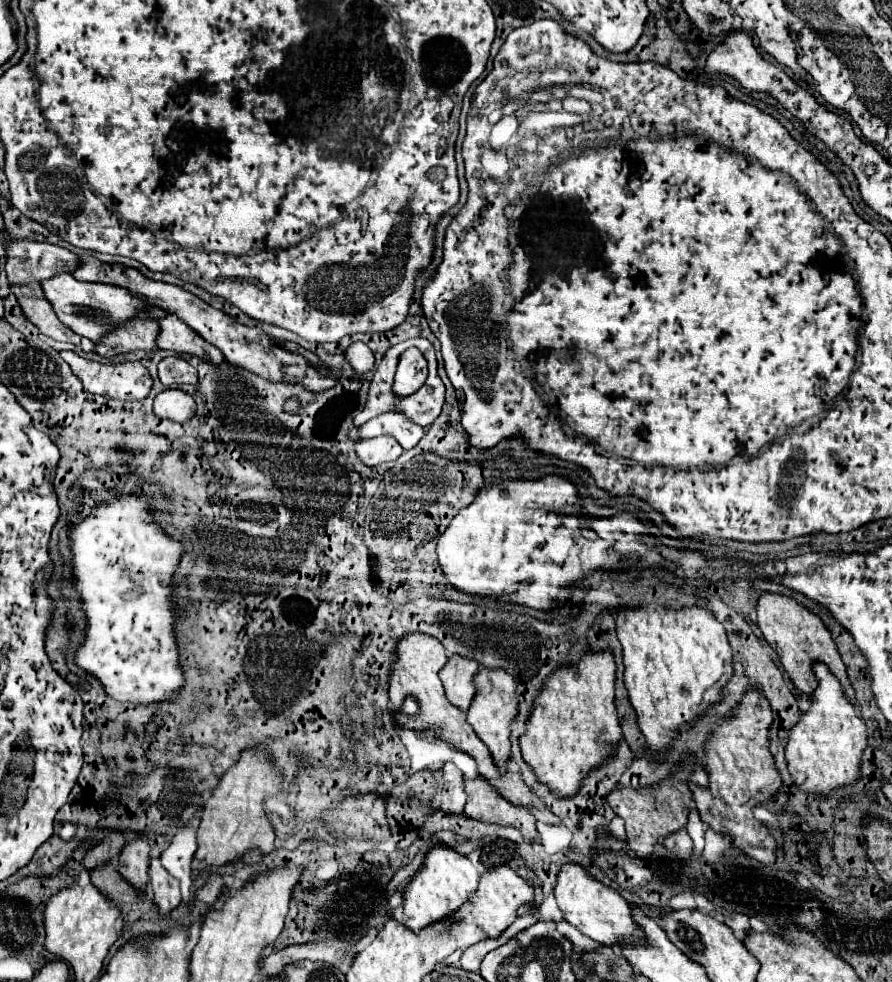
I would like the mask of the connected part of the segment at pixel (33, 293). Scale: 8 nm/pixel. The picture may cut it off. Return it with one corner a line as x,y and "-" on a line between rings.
27,283
27,285
11,285
11,291
15,293
15,297
21,303
21,309
25,313
25,317
37,325
37,329
57,341
69,341
77,347
81,347
85,353
95,351
95,343
77,335
75,331
71,331
69,327
65,327
59,317
53,311
53,305
45,299
43,289
39,283

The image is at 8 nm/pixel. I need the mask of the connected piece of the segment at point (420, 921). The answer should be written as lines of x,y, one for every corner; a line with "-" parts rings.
433,837
425,847
421,869
411,877
403,891
403,913
409,917
411,931
421,931
429,923
445,919
447,915
457,911
457,907
461,907
461,903
465,903
465,899
469,899
469,895
477,889
477,879
477,867
467,855
457,853
453,847

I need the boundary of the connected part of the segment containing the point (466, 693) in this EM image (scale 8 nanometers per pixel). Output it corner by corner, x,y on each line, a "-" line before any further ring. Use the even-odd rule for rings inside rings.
451,655
445,667
439,671
447,699
453,701
459,709
467,709
475,695
473,675
477,673
477,669
477,661
467,659
463,655

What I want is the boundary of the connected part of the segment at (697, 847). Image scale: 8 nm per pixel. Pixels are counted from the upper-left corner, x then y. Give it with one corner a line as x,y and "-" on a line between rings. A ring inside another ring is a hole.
691,809
687,821
687,833
693,839
693,855
701,855
703,845
705,845
705,823
701,821
699,812
696,809

